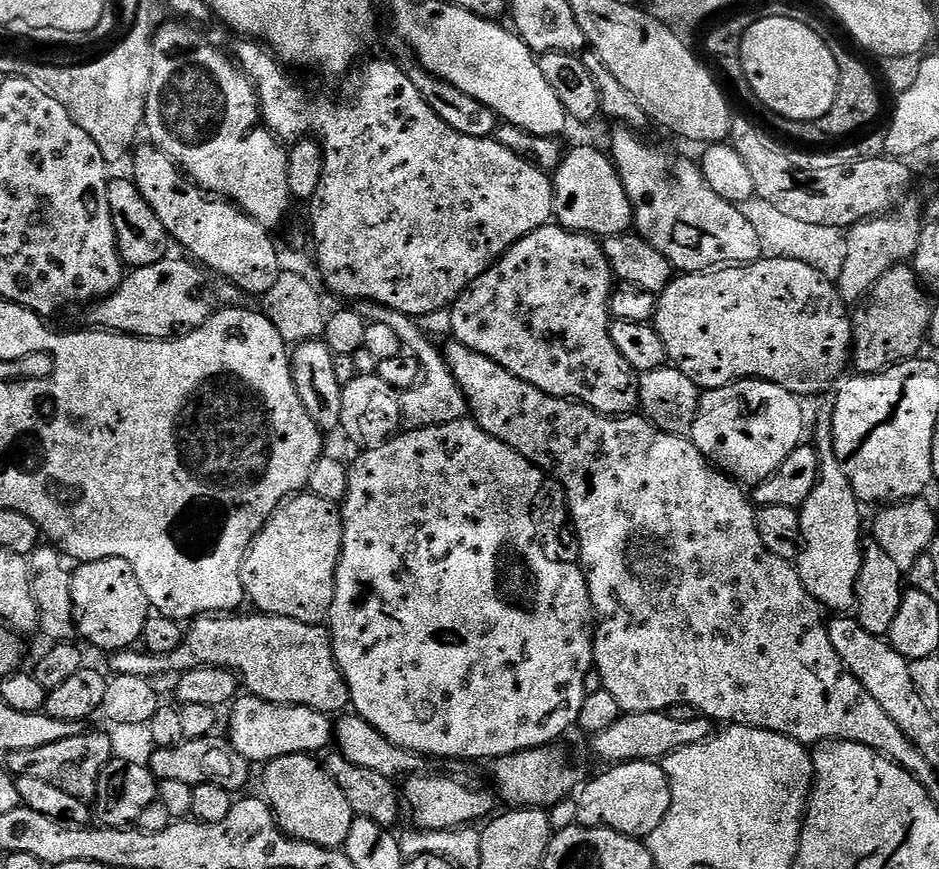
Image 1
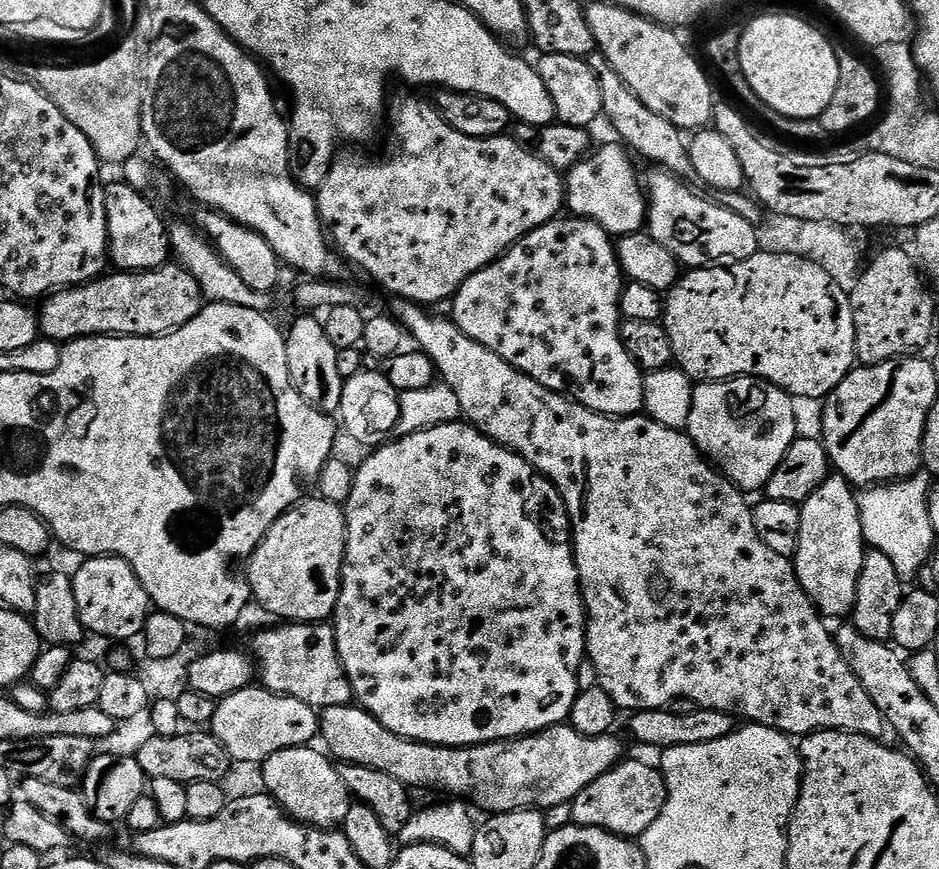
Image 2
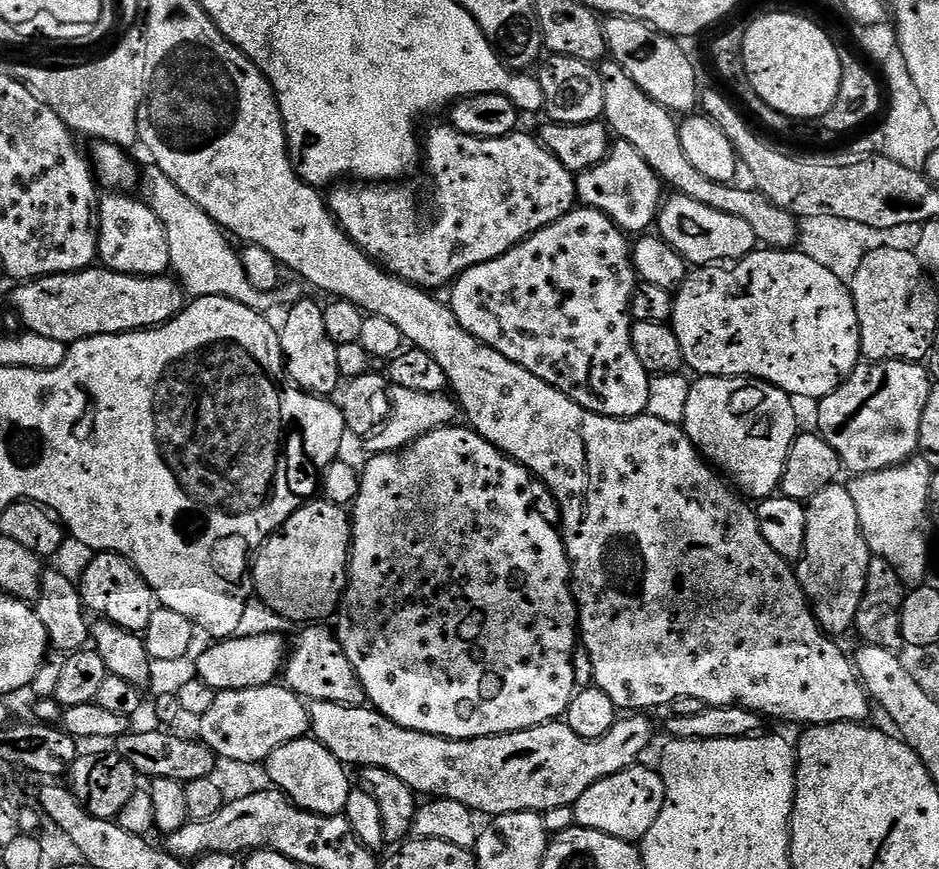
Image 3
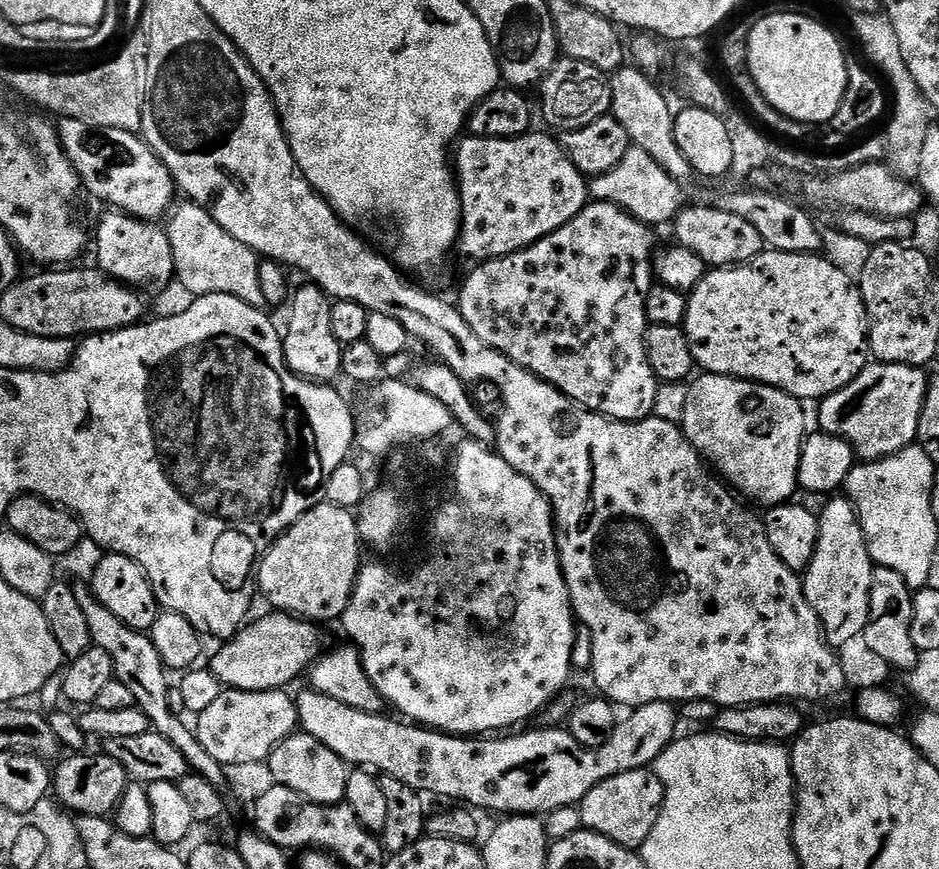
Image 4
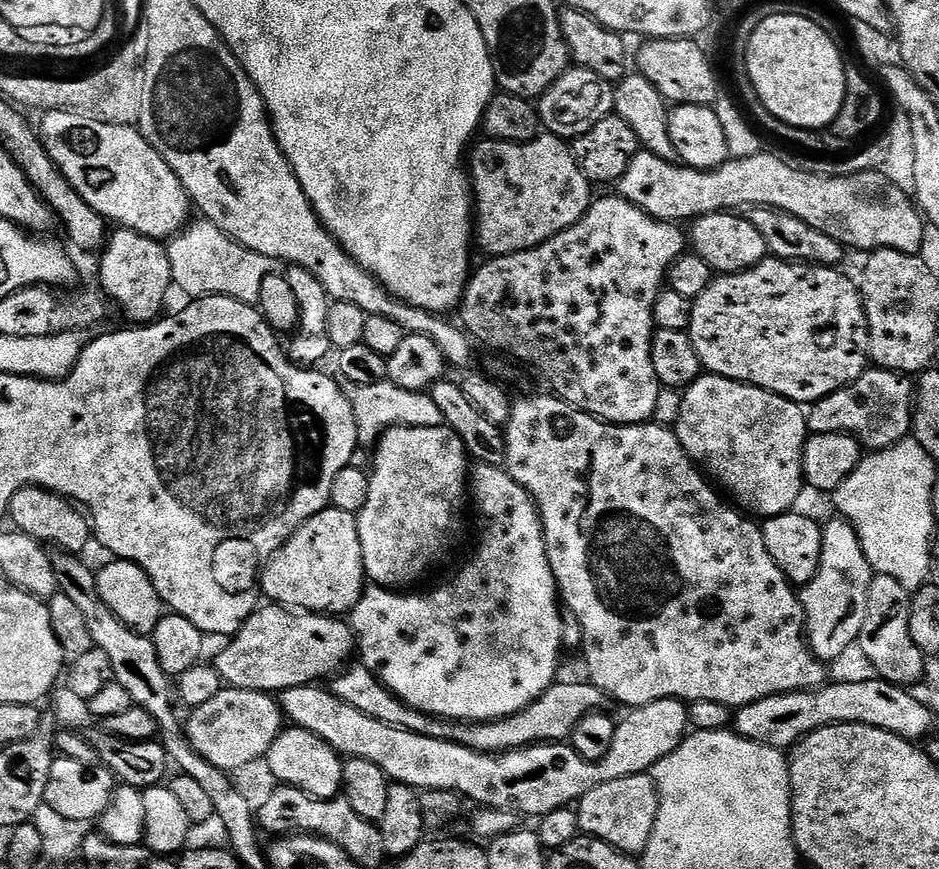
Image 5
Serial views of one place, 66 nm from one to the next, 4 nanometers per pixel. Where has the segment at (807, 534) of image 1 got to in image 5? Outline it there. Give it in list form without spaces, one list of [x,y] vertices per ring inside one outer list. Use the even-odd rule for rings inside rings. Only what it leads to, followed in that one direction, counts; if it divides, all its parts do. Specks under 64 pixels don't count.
[[[843,518],[823,521],[822,556],[818,562],[818,570],[809,584],[799,589],[800,605],[804,607],[804,622],[806,625],[806,639],[809,648],[820,660],[831,662],[851,649],[859,641],[862,634],[862,622],[866,622],[866,598],[873,578],[870,562],[866,562],[866,554],[862,554],[862,542],[858,542],[858,534],[854,526]]]

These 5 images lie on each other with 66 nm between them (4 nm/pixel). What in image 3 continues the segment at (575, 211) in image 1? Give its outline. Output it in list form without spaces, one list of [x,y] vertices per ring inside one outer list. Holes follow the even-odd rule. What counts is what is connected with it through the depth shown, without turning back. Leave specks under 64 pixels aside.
[[[617,139],[608,152],[608,156],[598,166],[579,173],[576,176],[576,199],[585,208],[593,208],[606,214],[626,234],[644,234],[648,228],[657,223],[662,207],[660,196],[662,182],[650,166],[646,166],[646,158],[630,146],[630,142]]]

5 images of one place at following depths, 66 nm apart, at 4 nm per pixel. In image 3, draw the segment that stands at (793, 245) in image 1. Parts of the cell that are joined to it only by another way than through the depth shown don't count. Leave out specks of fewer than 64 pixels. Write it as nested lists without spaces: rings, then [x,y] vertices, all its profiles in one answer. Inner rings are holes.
[[[829,215],[817,217],[803,217],[800,225],[799,249],[812,258],[814,262],[821,263],[826,270],[844,283],[851,283],[854,274],[866,254],[878,249],[915,251],[923,234],[923,225],[907,223],[901,226],[876,228],[863,226],[860,222],[850,222],[849,219],[835,218]]]

